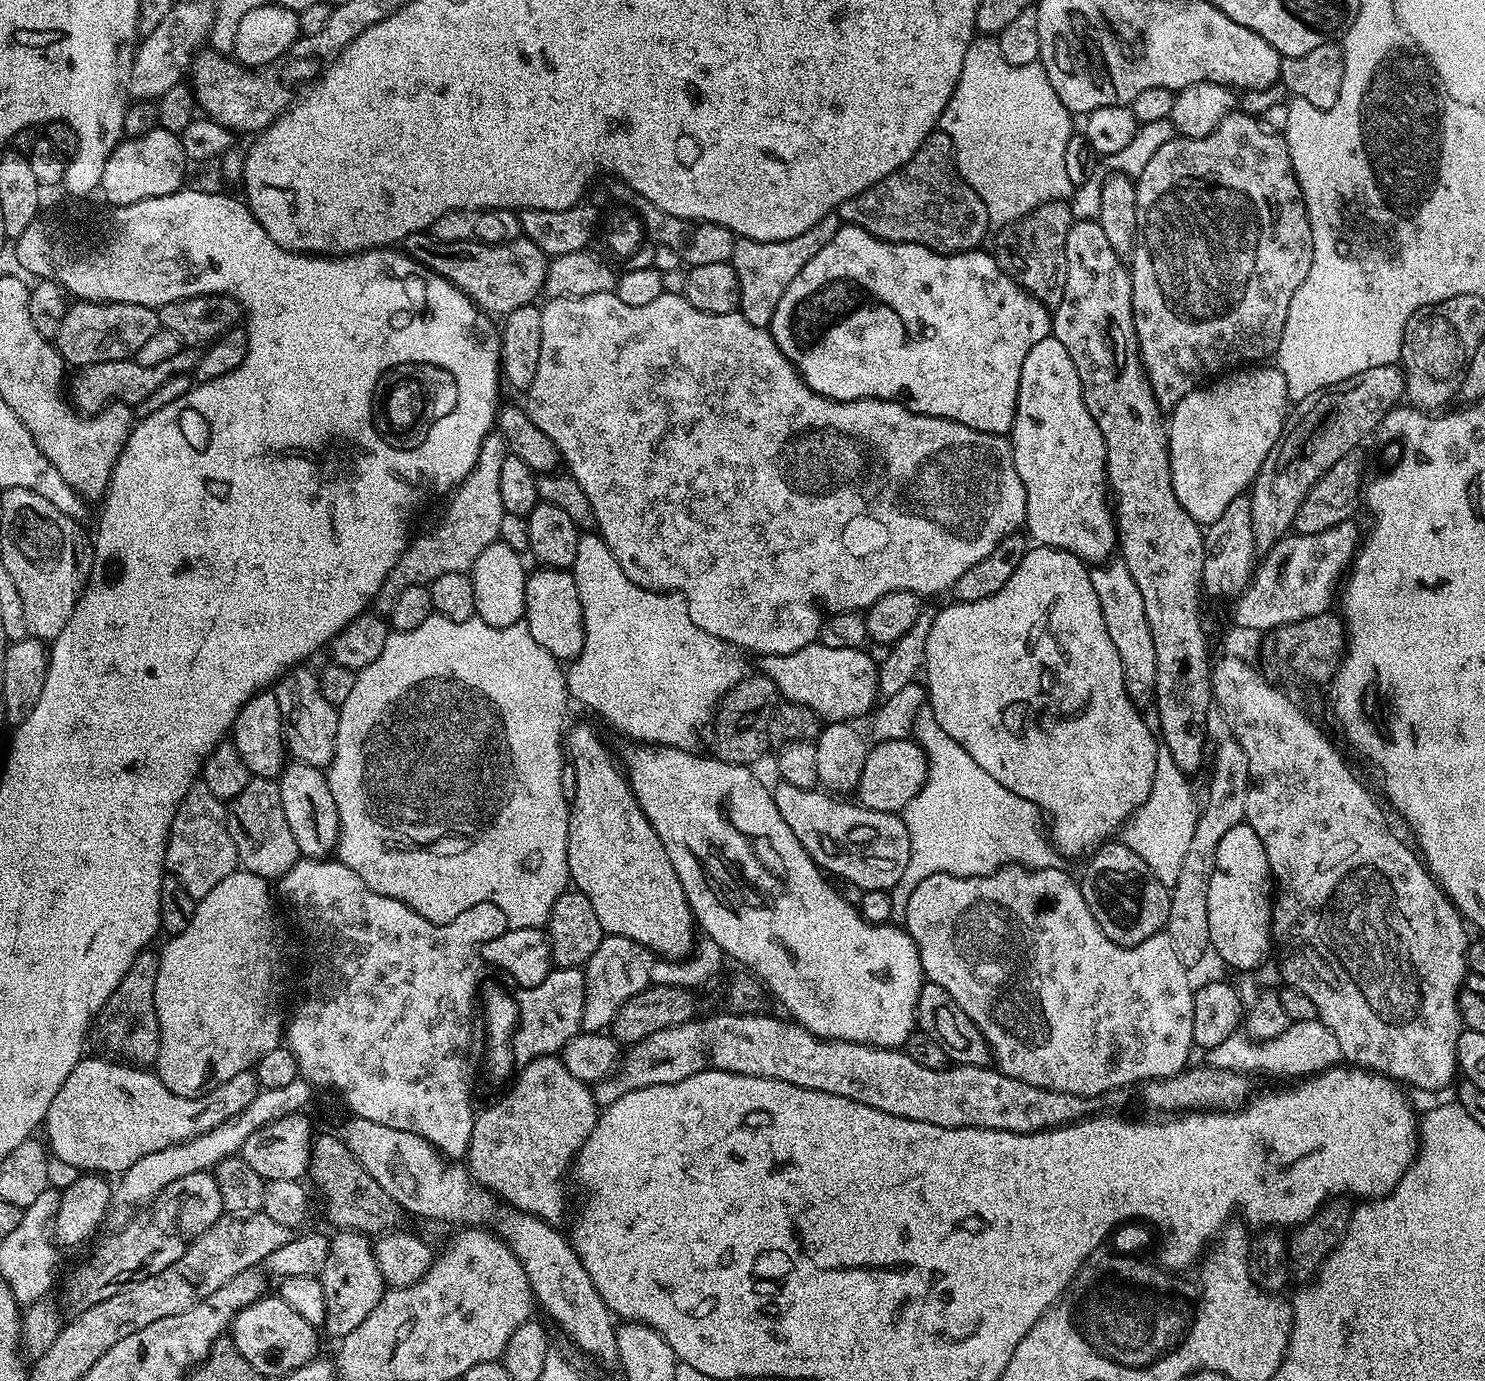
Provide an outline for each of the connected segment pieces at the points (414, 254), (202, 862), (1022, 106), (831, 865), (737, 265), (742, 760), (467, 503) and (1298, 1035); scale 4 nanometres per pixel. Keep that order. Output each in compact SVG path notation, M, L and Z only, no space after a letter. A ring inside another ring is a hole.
M415 232L402 241L402 248L412 259L418 261L421 269L446 278L456 288L461 288L466 294L470 293L481 313L493 312L497 318L513 312L518 306L533 303L537 299L535 296L541 295L550 261L542 250L538 250L538 246L534 246L534 242L523 238L507 244L490 245L470 241L454 241L447 244L433 239L428 232Z
M193 783L176 808L172 819L168 845L164 851L165 869L180 881L183 888L207 890L218 886L222 878L237 871L239 862L234 838L230 838L225 801L210 794L204 783Z
M976 38L966 50L962 74L946 110L942 110L938 128L952 140L956 169L982 198L989 225L1003 226L1040 204L1071 197L1074 185L1066 178L1066 142L1074 135L1072 120L1073 113L1054 94L1043 64L1010 65L1003 60L995 39Z
M780 782L777 785L777 788L771 789L771 794L778 806L778 814L782 814L782 822L786 822L790 830L794 830L794 838L802 842L802 846L821 871L850 882L858 887L861 893L866 891L888 892L895 888L909 861L910 850L910 838L901 815L870 810L854 802L850 804L835 800L834 797L820 792L821 790L790 786L787 782Z
M833 214L814 222L810 230L798 234L798 238L784 240L781 244L774 242L758 242L757 240L737 239L734 254L731 258L732 269L738 274L740 287L739 313L759 328L768 328L774 318L774 310L778 310L778 302L782 302L782 294L786 294L786 286L798 278L798 270L834 238L834 234L842 226L839 215Z
M745 675L740 679L735 688L724 697L710 724L712 741L709 742L707 751L715 759L727 764L755 765L755 760L767 750L770 743L768 727L782 697L769 676L755 675Z
M499 431L489 432L479 446L475 466L449 497L451 500L441 522L432 532L418 539L415 537L405 547L386 581L382 582L372 603L379 615L386 616L398 595L409 586L429 585L444 574L469 571L486 547L499 539L506 515L499 495L499 472L507 455Z
M1298 1020L1289 1023L1282 1034L1269 1040L1254 1040L1243 1031L1237 1030L1227 1036L1218 1046L1207 1049L1207 1063L1218 1070L1230 1070L1241 1074L1265 1072L1268 1076L1292 1076L1288 1078L1303 1078L1327 1068L1337 1067L1341 1063L1344 1051L1338 1046L1338 1038L1315 1020Z

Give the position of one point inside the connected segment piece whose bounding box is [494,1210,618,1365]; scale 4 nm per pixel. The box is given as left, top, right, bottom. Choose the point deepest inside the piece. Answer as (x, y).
(559, 1282)

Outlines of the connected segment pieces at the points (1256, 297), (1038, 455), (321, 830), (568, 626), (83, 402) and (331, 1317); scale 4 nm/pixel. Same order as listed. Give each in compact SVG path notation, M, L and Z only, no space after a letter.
M1236 110L1229 114L1214 131L1210 134L1206 134L1206 138L1194 138L1193 140L1173 138L1170 142L1166 142L1166 146L1162 146L1162 150L1158 150L1158 154L1154 154L1154 158L1150 158L1150 162L1146 162L1146 170L1142 170L1142 174L1135 177L1136 201L1138 202L1138 222L1136 223L1136 247L1132 249L1130 257L1130 275L1132 278L1132 317L1134 318L1136 340L1140 343L1141 365L1145 375L1148 376L1148 384L1152 388L1152 393L1154 394L1157 404L1159 404L1161 409L1164 410L1175 408L1178 402L1182 402L1182 398L1187 392L1193 392L1195 388L1201 387L1203 380L1200 379L1202 379L1203 376L1212 378L1217 374L1223 373L1225 370L1231 369L1233 366L1244 366L1249 362L1267 361L1264 359L1266 359L1271 352L1273 355L1273 353L1279 349L1282 330L1286 326L1286 314L1290 310L1290 302L1294 298L1298 286L1302 286L1302 282L1306 282L1306 274L1310 274L1310 262L1312 261L1312 255L1314 254L1312 235L1310 234L1310 222L1308 221L1308 211L1304 205L1304 195L1300 193L1300 184L1296 181L1296 175L1292 169L1292 163L1290 162L1288 144L1285 142L1281 133L1272 131L1271 128L1261 123L1257 117L1256 121L1254 117L1247 116L1246 113L1240 111L1241 110Z
M1051 334L1042 338L1042 342L1026 354L1026 362L1022 362L1010 443L1018 478L1022 478L1026 490L1024 524L1028 528L1027 535L1037 545L1069 552L1092 566L1107 561L1117 551L1118 537L1110 507L1110 489L1106 483L1104 439L1094 418L1090 418L1090 410L1086 410L1084 398L1080 395L1078 370L1074 370L1066 346Z
M288 762L278 777L282 794L282 811L286 814L286 822L294 833L294 842L298 842L298 850L304 858L328 858L335 853L336 843L340 841L340 819L338 806L334 806L334 794L330 794L330 782L325 769L315 768L309 764Z
M562 568L535 569L525 582L524 617L530 634L542 650L553 656L558 662L575 661L584 645L584 615L578 586L571 571Z
M184 346L174 358L158 362L158 366L142 366L136 359L111 360L98 362L79 369L76 377L70 380L70 400L77 412L95 414L107 408L109 404L132 406L148 400L171 376L180 376L183 372L191 373L200 360L200 352L195 347Z
M340 1230L335 1235L336 1237L331 1237L325 1266L318 1279L328 1311L324 1317L323 1331L328 1331L335 1338L342 1338L350 1334L350 1330L366 1322L366 1314L370 1314L370 1310L374 1310L374 1306L378 1306L378 1302L384 1297L386 1285L378 1270L373 1241L365 1233Z

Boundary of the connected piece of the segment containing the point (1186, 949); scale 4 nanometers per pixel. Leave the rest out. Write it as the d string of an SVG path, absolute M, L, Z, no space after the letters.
M1235 738L1224 740L1216 748L1216 757L1212 760L1212 777L1208 780L1208 801L1203 801L1200 817L1194 826L1194 838L1190 838L1190 847L1186 849L1186 858L1178 874L1178 882L1174 882L1171 888L1170 914L1166 934L1170 942L1174 942L1174 954L1185 966L1193 966L1204 956L1204 951L1210 948L1210 922L1208 921L1208 891L1210 890L1210 878L1214 878L1214 858L1218 850L1218 842L1222 842L1222 834L1234 826L1245 823L1246 794L1249 786L1248 763L1246 754L1240 743Z

